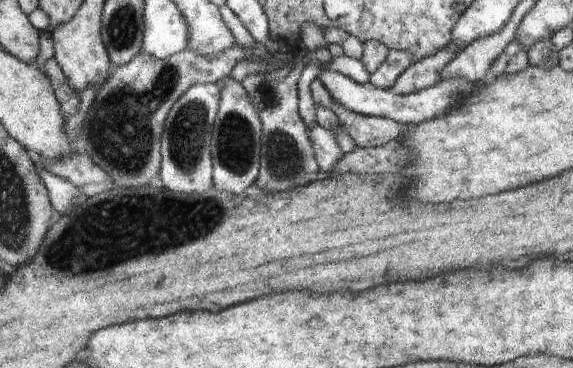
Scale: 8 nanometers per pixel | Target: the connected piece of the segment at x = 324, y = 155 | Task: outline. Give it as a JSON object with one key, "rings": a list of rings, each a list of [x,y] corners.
{"rings":[[[318,123],[312,128],[307,128],[308,138],[314,150],[314,158],[318,162],[320,169],[326,173],[326,177],[334,178],[334,166],[340,162],[340,158],[344,156],[340,144],[336,142],[335,136],[326,128],[323,128]]]}

